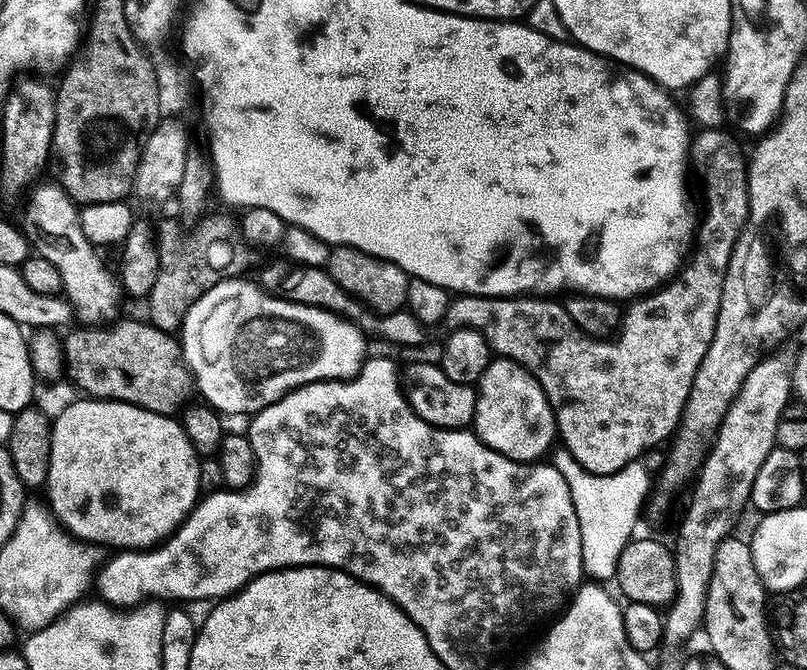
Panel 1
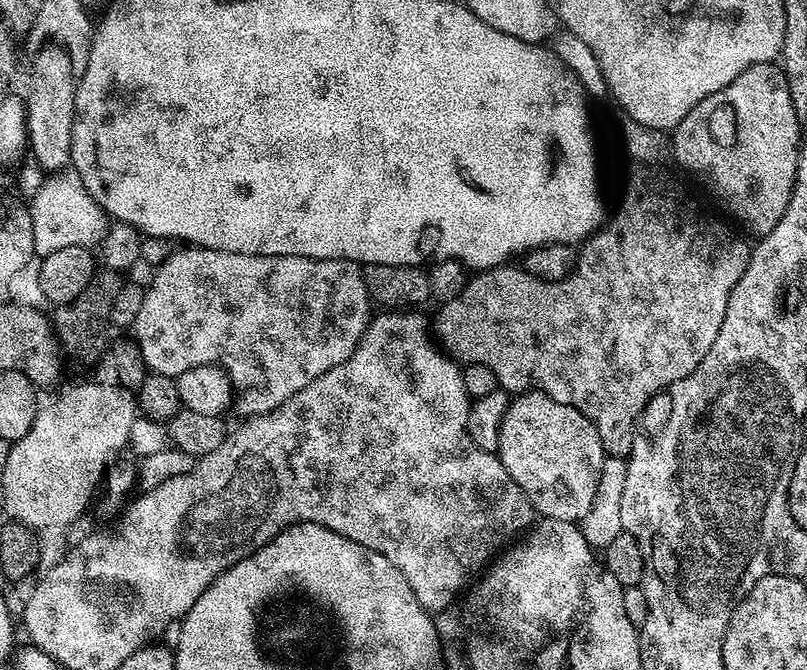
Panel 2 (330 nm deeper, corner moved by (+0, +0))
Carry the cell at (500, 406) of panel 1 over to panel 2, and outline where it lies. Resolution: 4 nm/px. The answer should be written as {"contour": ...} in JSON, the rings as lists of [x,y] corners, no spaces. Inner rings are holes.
{"contour":[[[521,392],[509,403],[500,427],[500,446],[498,455],[502,466],[506,466],[506,474],[526,494],[533,509],[543,519],[561,520],[576,524],[594,506],[594,494],[598,490],[598,478],[602,470],[602,462],[606,455],[602,442],[598,438],[598,430],[574,406],[554,402],[544,392]]]}

